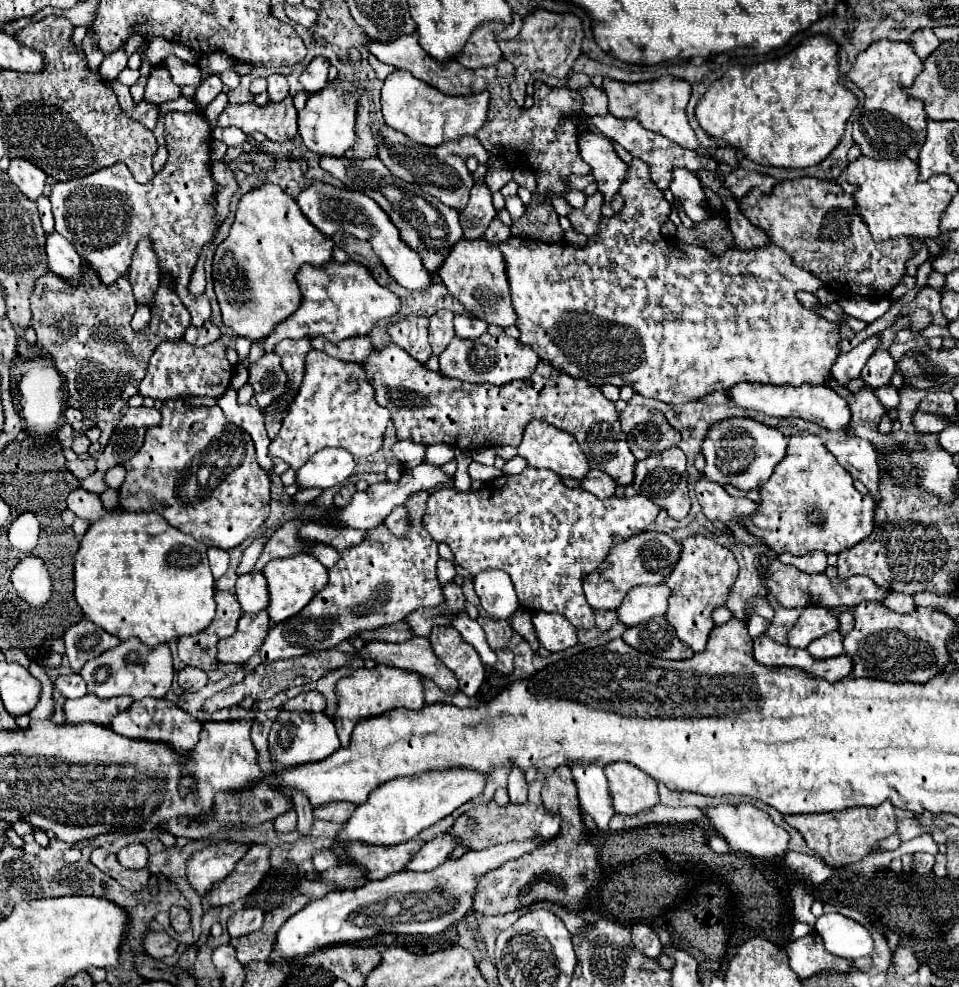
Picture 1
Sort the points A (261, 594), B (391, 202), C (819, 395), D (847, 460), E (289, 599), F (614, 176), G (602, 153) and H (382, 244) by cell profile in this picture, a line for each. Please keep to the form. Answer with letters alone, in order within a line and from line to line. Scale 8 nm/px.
A
B
C
D
E
F G
H

